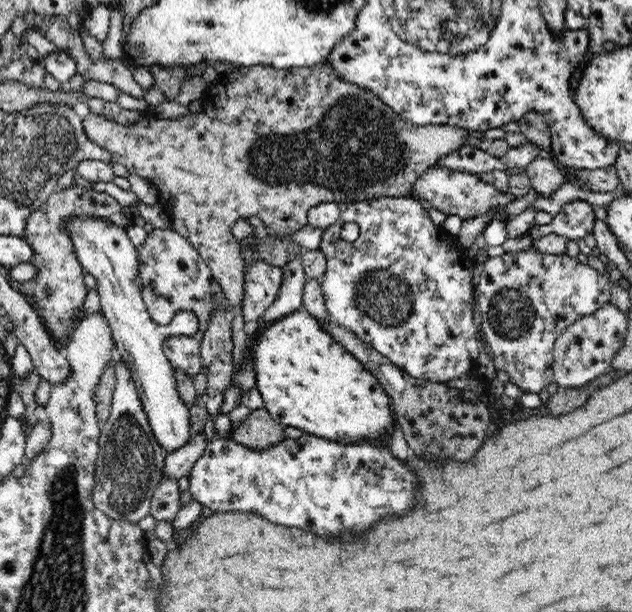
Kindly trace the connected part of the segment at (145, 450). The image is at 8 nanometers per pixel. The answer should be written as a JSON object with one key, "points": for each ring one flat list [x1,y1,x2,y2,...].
{"points":[[118,358,115,367,117,382,112,396,110,418,100,421,99,453,94,472,92,501,98,510,115,521,139,521,150,513,153,490,164,476,165,450,157,443,136,390,131,371]]}

